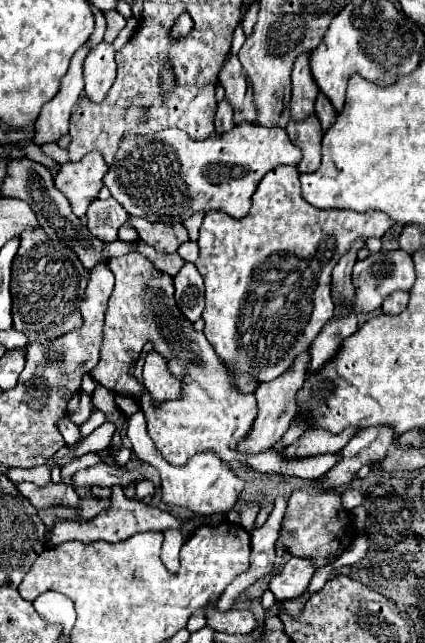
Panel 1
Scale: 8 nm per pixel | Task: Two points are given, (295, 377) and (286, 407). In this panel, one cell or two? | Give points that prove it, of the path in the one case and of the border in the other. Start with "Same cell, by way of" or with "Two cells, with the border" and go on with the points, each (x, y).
Same cell, by way of (286, 391)

